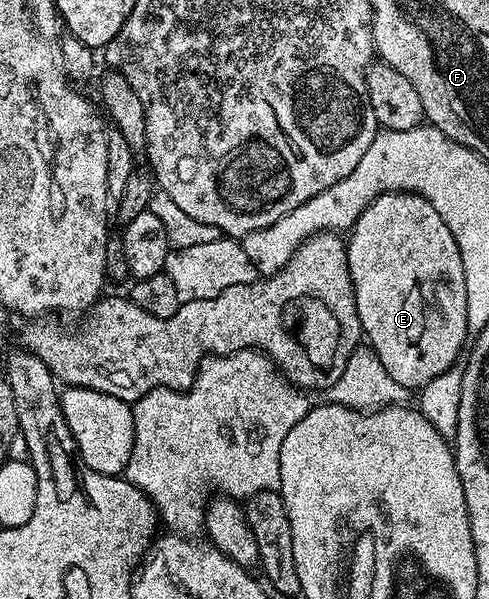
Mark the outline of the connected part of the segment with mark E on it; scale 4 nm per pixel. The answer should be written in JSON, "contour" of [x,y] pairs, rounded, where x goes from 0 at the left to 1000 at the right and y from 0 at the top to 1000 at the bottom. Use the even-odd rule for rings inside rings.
{"contour":[[[796,319],[742,349],[710,397],[722,501],[753,578],[775,596],[783,616],[791,616],[816,643],[838,649],[869,646],[937,604],[935,598],[943,584],[947,593],[963,559],[955,543],[955,469],[947,462],[947,429],[939,429],[939,409],[930,409],[922,382],[914,382],[906,362],[890,356],[890,342],[865,329],[834,319]]]}

